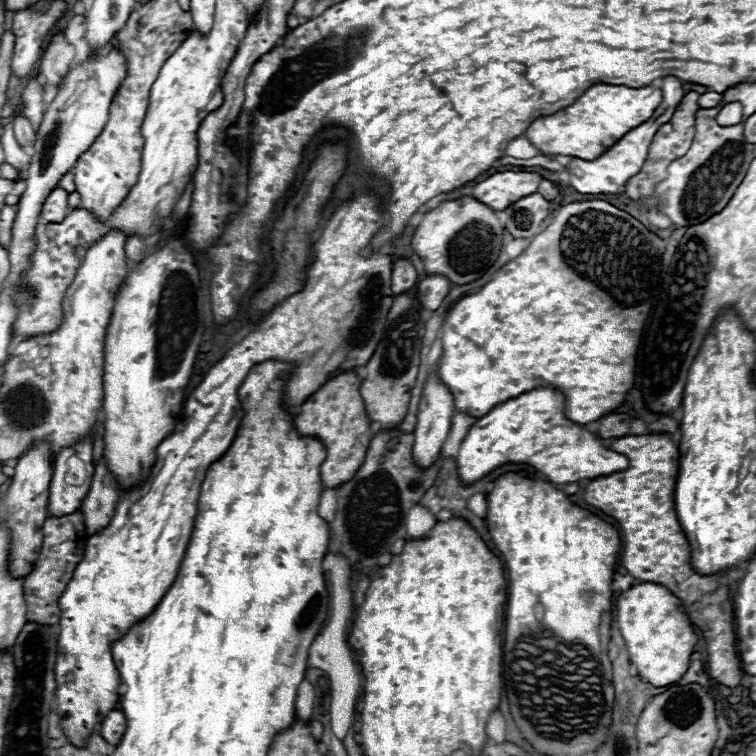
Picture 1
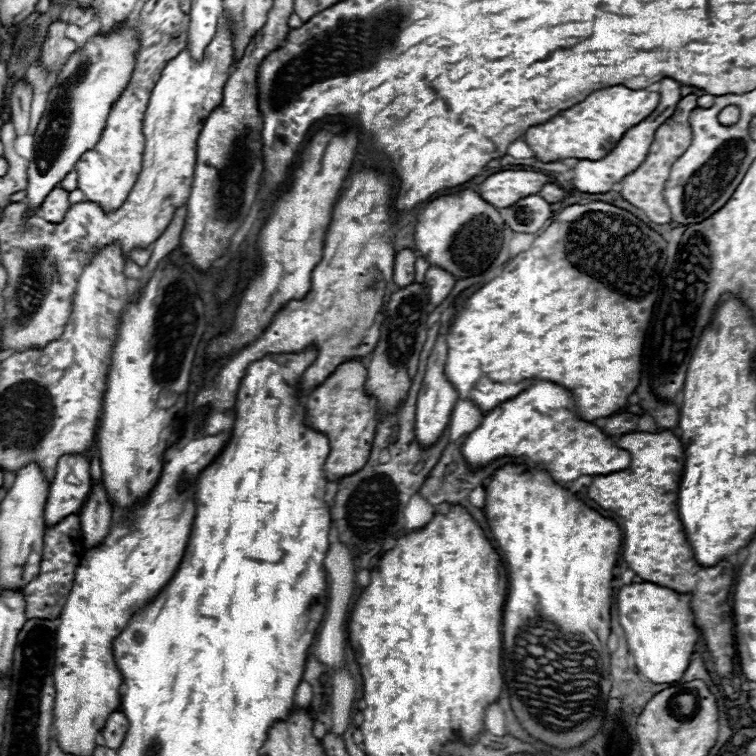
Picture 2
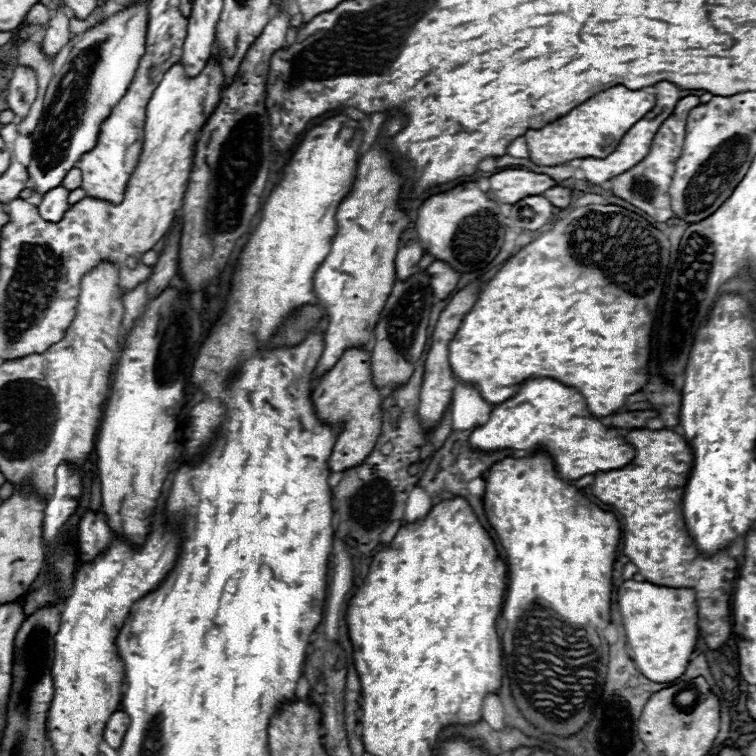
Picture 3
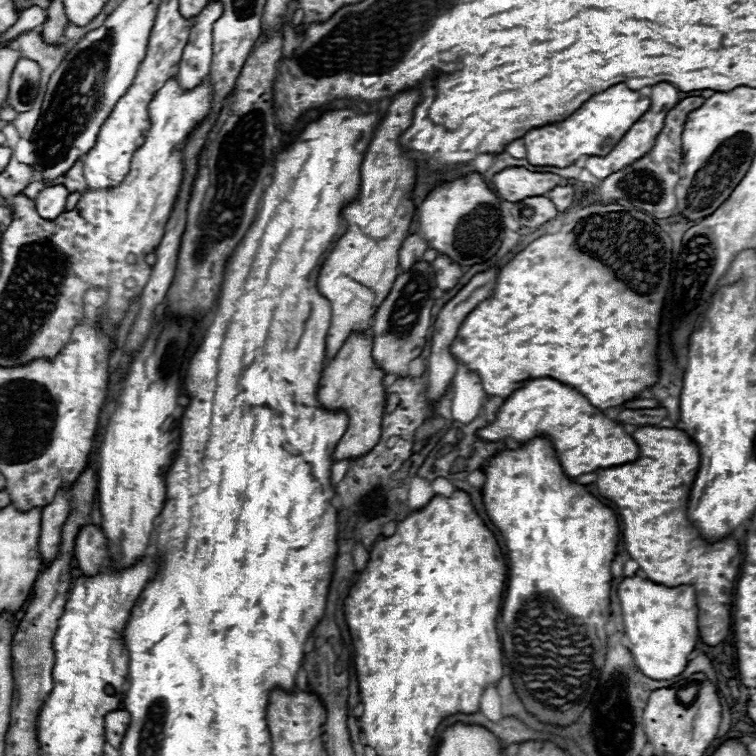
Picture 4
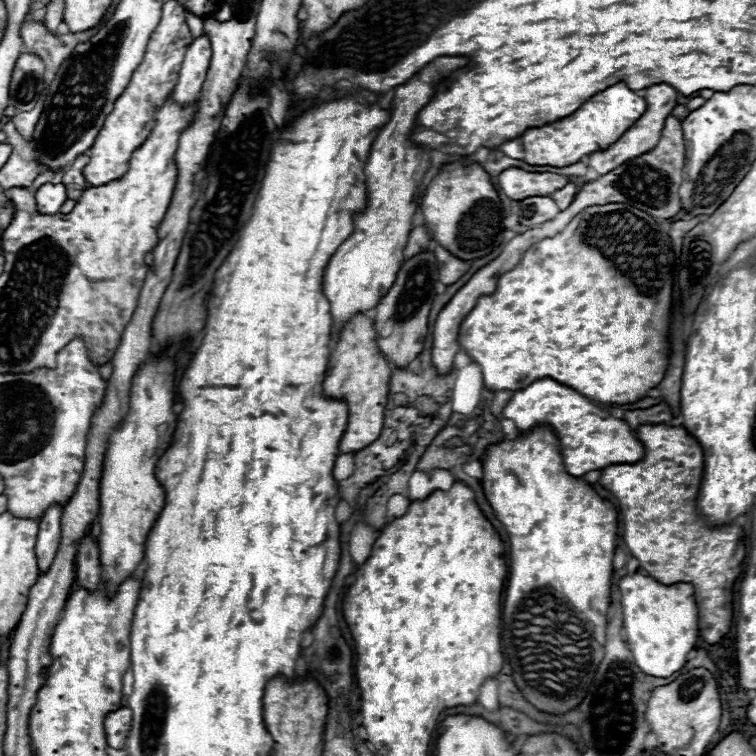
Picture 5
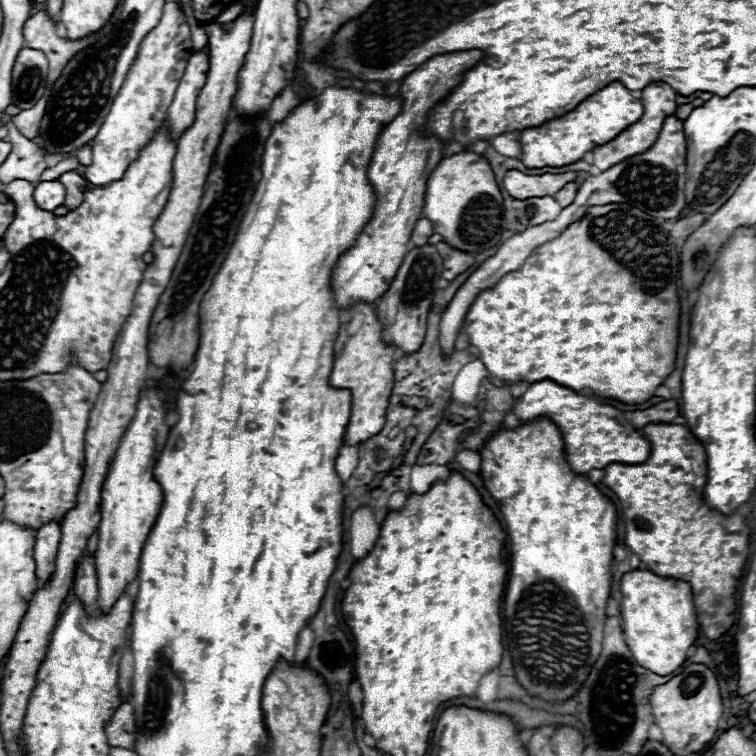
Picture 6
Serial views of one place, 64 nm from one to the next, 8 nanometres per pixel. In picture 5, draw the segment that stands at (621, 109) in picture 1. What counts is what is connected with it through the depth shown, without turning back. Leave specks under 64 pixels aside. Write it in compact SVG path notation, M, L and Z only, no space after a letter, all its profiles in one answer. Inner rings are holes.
M624 82L614 84L594 94L574 114L556 120L552 124L526 130L522 134L522 146L526 152L524 162L532 166L558 166L558 168L576 164L586 154L610 148L646 112L646 106L648 106L646 100L636 96Z

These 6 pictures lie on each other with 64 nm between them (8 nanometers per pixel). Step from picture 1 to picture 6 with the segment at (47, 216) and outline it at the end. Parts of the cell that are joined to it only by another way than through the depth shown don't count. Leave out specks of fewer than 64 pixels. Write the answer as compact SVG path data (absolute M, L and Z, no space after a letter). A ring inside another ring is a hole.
M58 180L38 182L38 186L34 188L34 200L42 210L54 212L58 206L64 204L64 198L66 198L66 190L64 184Z

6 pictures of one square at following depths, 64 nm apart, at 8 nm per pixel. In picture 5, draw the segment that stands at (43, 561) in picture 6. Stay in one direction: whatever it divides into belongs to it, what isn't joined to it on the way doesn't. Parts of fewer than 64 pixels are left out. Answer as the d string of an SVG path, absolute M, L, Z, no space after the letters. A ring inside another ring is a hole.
M60 504L50 506L40 520L38 540L36 540L36 548L34 548L40 572L46 572L56 556L56 550L60 544L60 522L62 522L62 506Z

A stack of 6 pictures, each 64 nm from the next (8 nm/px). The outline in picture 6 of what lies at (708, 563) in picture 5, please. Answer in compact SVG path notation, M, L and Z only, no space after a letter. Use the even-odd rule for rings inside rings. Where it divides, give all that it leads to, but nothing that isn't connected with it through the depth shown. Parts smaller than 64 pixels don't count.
M648 424L642 430L642 436L650 442L650 456L640 464L608 464L604 468L604 484L614 490L620 500L626 538L624 544L642 560L644 568L662 578L684 580L692 586L694 604L698 612L700 630L706 638L716 640L736 620L738 584L742 578L742 570L746 566L750 554L750 528L740 514L720 516L712 512L702 502L702 486L706 482L706 452L704 446L688 432L686 426L680 424Z

